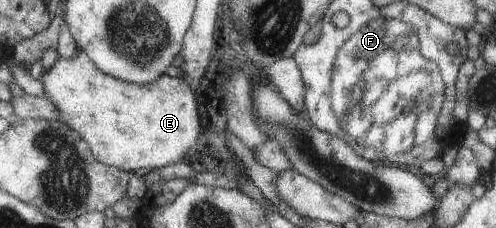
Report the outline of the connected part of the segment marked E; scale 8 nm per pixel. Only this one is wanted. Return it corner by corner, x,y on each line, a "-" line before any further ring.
78,50
68,59
57,57
48,70
40,73
38,81
42,84
44,97
54,104
59,121
74,130
88,144
94,159
127,173
140,167
154,170
182,161
203,130
196,111
194,87
190,87
184,79
164,73
148,83
128,83
102,74
86,54

